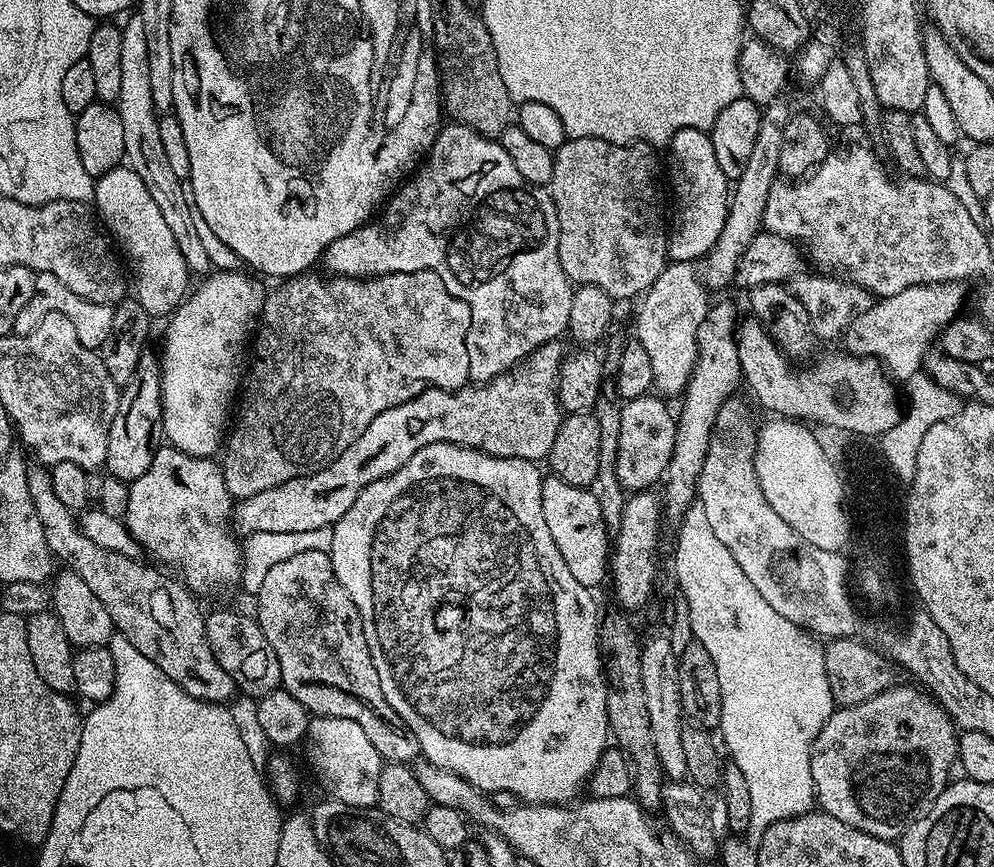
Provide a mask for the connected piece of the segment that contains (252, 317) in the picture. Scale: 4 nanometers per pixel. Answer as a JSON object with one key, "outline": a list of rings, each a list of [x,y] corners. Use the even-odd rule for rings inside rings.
{"outline":[[[244,270],[213,271],[201,288],[191,289],[190,295],[167,321],[169,324],[164,332],[164,352],[159,353],[164,440],[171,447],[191,456],[212,458],[221,451],[226,440],[226,429],[230,424],[228,407],[231,404],[233,407],[246,376],[246,349],[249,347],[254,325],[264,310],[266,295],[266,288],[255,280],[257,277],[247,274],[252,275]]]}

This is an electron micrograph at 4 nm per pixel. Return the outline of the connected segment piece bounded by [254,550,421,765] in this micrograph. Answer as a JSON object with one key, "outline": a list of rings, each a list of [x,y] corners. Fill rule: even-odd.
{"outline":[[[305,550],[302,554],[294,554],[294,558],[286,558],[286,562],[277,562],[266,573],[262,586],[254,593],[254,600],[254,619],[262,634],[266,634],[266,642],[270,642],[278,658],[283,691],[294,694],[294,698],[298,698],[298,702],[302,702],[302,706],[313,717],[342,715],[358,722],[358,726],[366,730],[366,738],[374,742],[385,761],[411,765],[421,755],[416,735],[408,731],[394,706],[384,700],[382,682],[378,682],[378,670],[374,670],[374,658],[370,658],[366,630],[362,630],[362,614],[358,614],[354,598],[350,598],[342,582],[338,582],[329,553],[322,550]],[[324,692],[337,692],[338,695],[344,696],[340,700],[340,708],[331,704]]]}

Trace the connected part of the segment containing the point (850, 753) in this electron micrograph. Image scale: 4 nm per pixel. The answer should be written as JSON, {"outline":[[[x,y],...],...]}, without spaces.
{"outline":[[[903,682],[897,683],[885,692],[879,692],[874,698],[870,698],[861,704],[851,706],[840,706],[833,711],[831,718],[822,726],[820,733],[816,735],[816,740],[812,743],[812,757],[810,758],[810,774],[812,775],[812,787],[814,789],[814,800],[823,811],[829,812],[838,822],[849,824],[852,828],[857,828],[860,832],[865,832],[871,836],[877,836],[883,840],[895,841],[904,835],[907,830],[921,814],[927,812],[944,789],[950,783],[952,776],[952,766],[958,760],[958,729],[948,717],[948,711],[937,702],[923,687],[915,686],[911,688]]]}

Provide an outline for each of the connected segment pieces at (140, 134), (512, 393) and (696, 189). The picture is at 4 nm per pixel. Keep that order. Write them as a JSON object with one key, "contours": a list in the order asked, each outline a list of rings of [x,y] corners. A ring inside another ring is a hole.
{"contours":[[[[132,14],[120,28],[122,38],[122,87],[118,89],[115,107],[122,118],[122,139],[126,141],[124,159],[127,167],[136,171],[138,178],[150,190],[150,198],[162,210],[162,218],[166,218],[166,226],[174,233],[174,242],[178,242],[178,250],[182,250],[182,258],[186,258],[189,273],[213,271],[210,258],[202,246],[198,233],[194,230],[194,221],[188,205],[189,195],[185,185],[174,174],[170,162],[166,159],[166,150],[162,150],[162,134],[160,133],[160,116],[154,106],[154,98],[150,90],[150,50],[146,50],[146,30],[142,26],[139,14]]],[[[563,339],[552,340],[543,344],[541,348],[530,353],[526,359],[520,361],[516,367],[505,372],[502,376],[495,376],[484,384],[465,386],[455,390],[446,388],[428,388],[422,394],[402,402],[398,406],[390,406],[390,410],[382,410],[346,450],[342,450],[329,464],[309,476],[290,478],[290,482],[282,482],[278,486],[270,486],[270,490],[261,490],[259,494],[250,494],[250,498],[236,500],[232,506],[232,531],[237,537],[243,538],[254,534],[302,534],[306,530],[331,528],[339,522],[342,514],[354,506],[358,494],[370,482],[386,478],[394,474],[422,446],[431,444],[457,444],[463,448],[477,448],[491,456],[502,458],[522,458],[533,462],[547,461],[550,446],[554,446],[554,437],[560,429],[562,409],[557,396],[557,379],[560,375],[560,365],[566,357]]],[[[683,128],[678,130],[678,134],[674,134],[674,138],[667,145],[666,151],[672,155],[672,180],[670,176],[670,188],[676,191],[676,220],[671,221],[670,231],[668,234],[668,259],[672,262],[696,262],[701,258],[708,255],[711,249],[714,247],[718,236],[720,235],[723,223],[726,222],[729,195],[730,195],[730,181],[726,178],[726,174],[722,174],[722,169],[718,166],[718,157],[714,155],[714,142],[712,141],[711,135],[705,129],[702,128]]]]}

